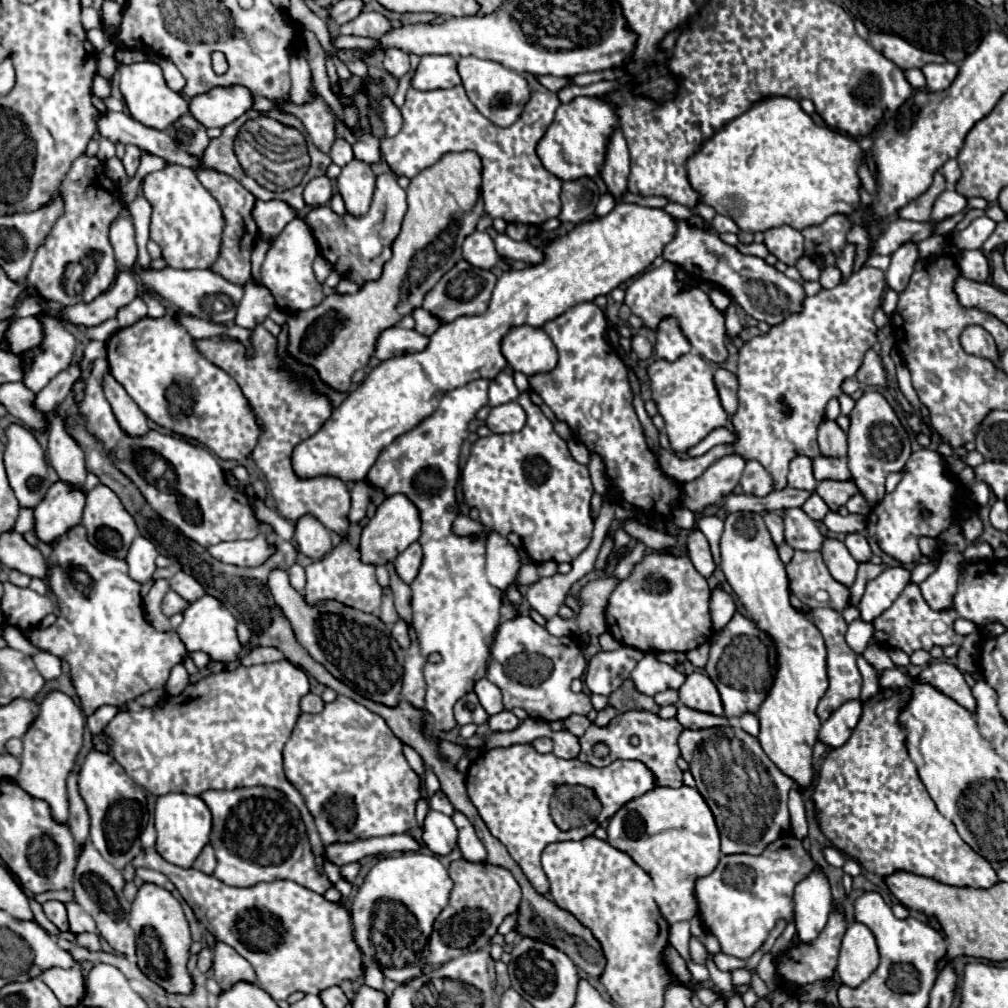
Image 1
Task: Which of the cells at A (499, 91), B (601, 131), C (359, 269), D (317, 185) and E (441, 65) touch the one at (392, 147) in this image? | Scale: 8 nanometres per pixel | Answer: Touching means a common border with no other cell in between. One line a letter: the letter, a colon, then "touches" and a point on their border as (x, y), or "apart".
A: touches (488, 118)
B: touches (537, 151)
C: touches (393, 173)
D: apart
E: touches (434, 89)

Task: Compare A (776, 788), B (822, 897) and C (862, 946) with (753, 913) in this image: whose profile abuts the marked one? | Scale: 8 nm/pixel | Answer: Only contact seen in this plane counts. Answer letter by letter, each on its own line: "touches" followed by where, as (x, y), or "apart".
A: touches (757, 854)
B: touches (795, 887)
C: apart

